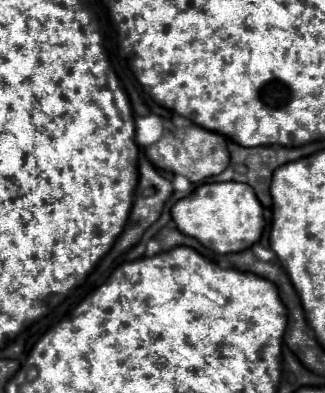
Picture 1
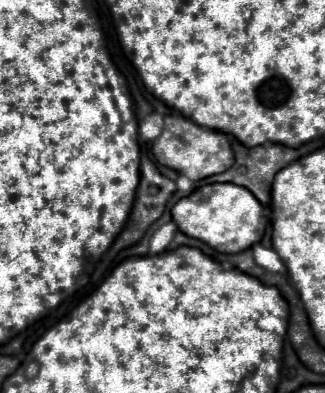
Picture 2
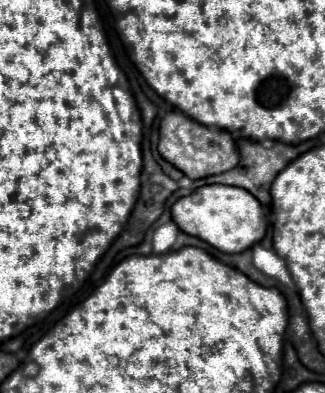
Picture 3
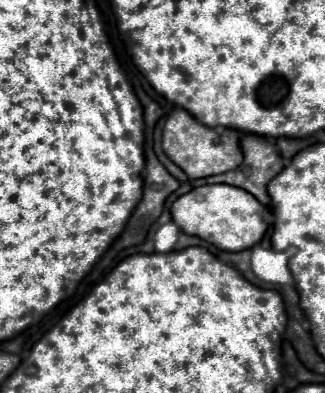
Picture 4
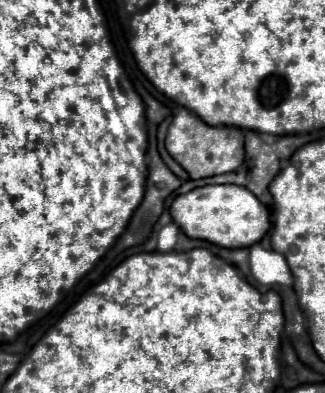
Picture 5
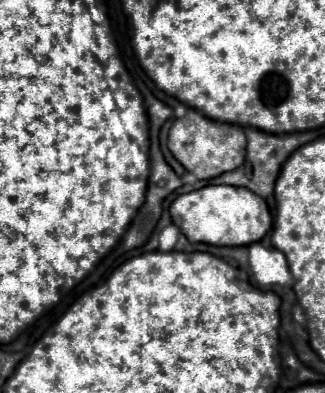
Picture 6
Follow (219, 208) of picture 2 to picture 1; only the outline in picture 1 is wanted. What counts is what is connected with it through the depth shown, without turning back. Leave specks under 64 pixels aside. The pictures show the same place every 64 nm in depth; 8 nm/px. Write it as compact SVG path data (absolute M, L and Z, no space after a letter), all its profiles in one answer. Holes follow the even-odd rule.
M212 182L196 186L192 194L172 206L172 220L182 234L196 238L200 244L218 254L248 250L260 240L264 230L262 204L250 186L240 182Z

